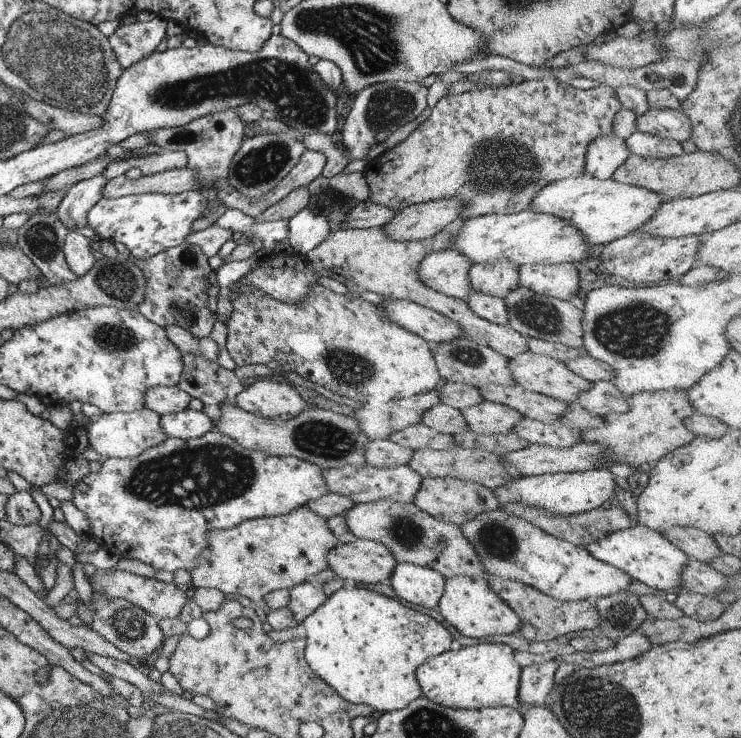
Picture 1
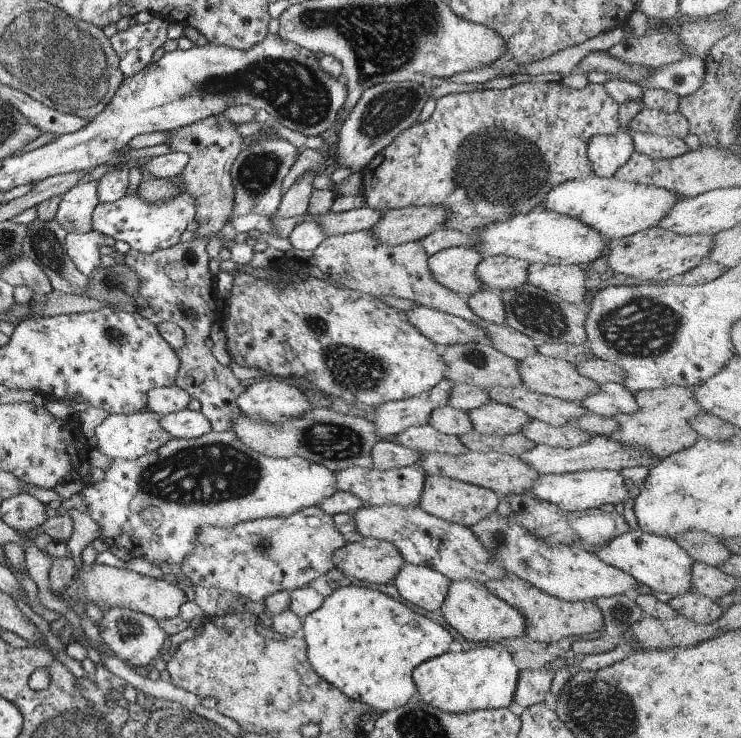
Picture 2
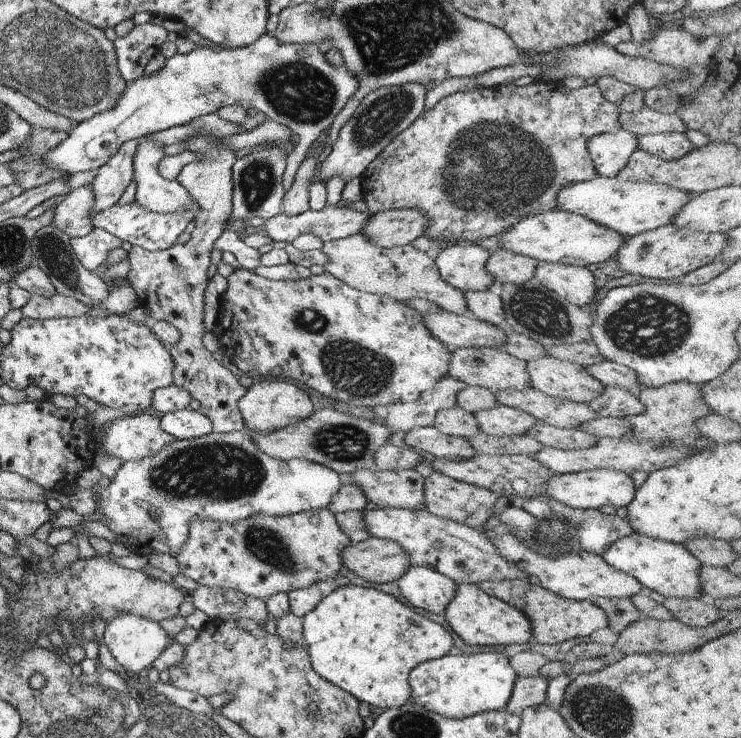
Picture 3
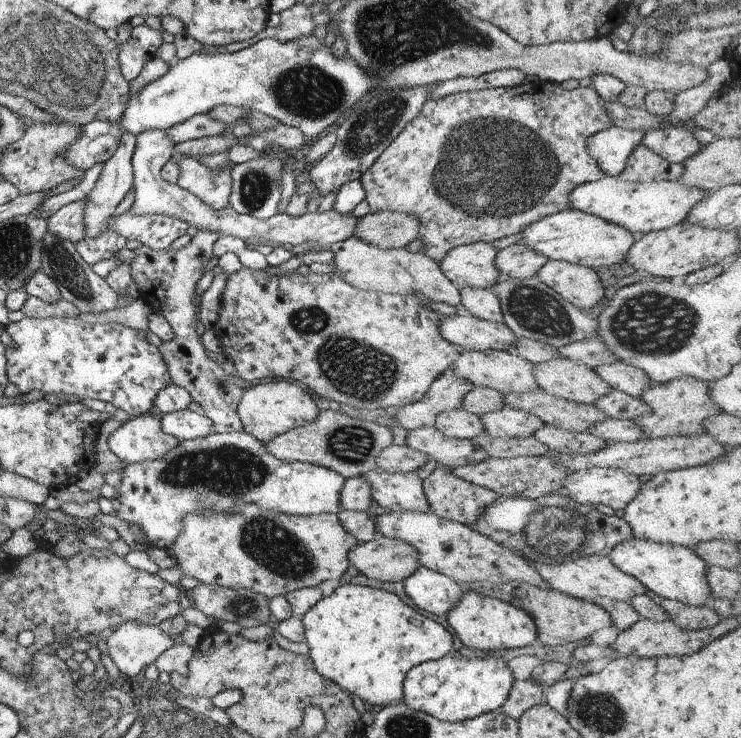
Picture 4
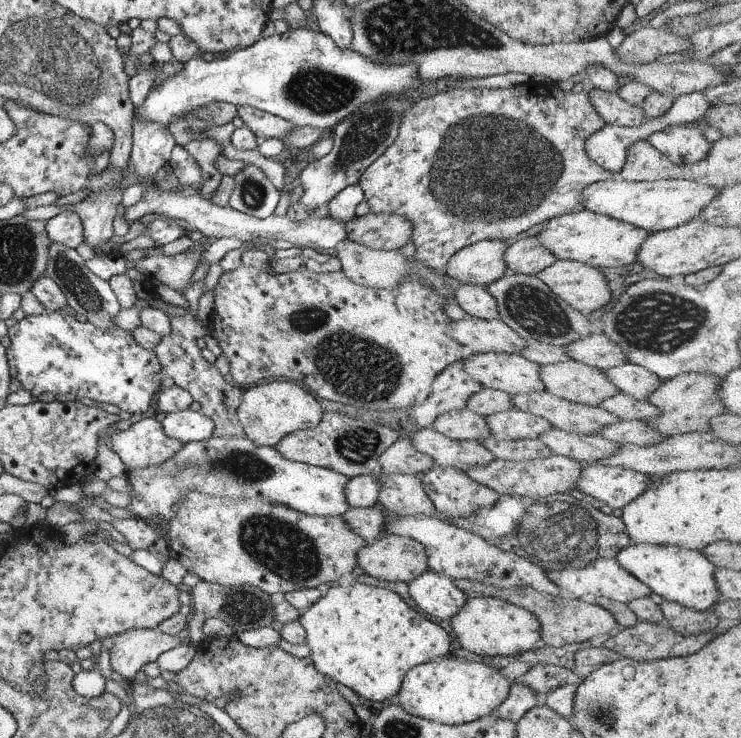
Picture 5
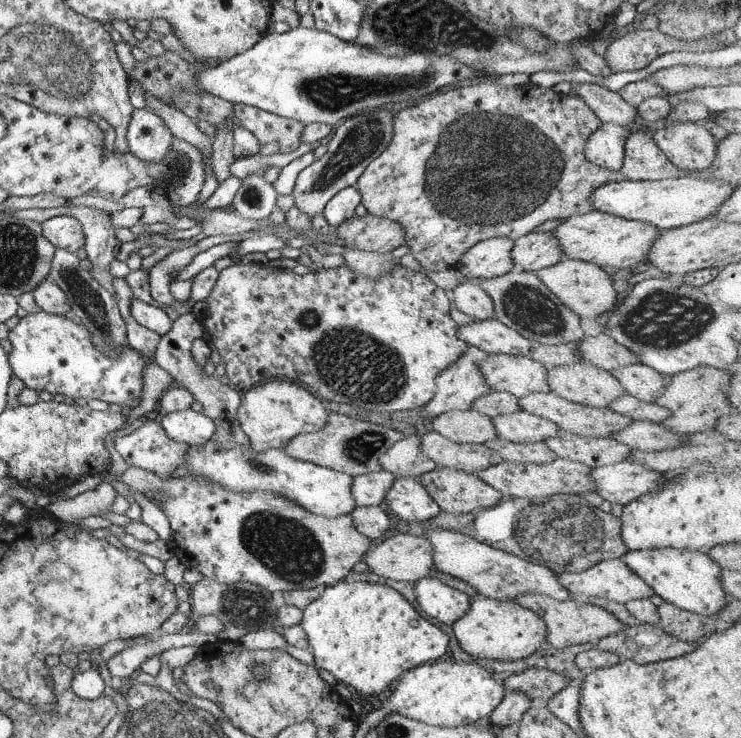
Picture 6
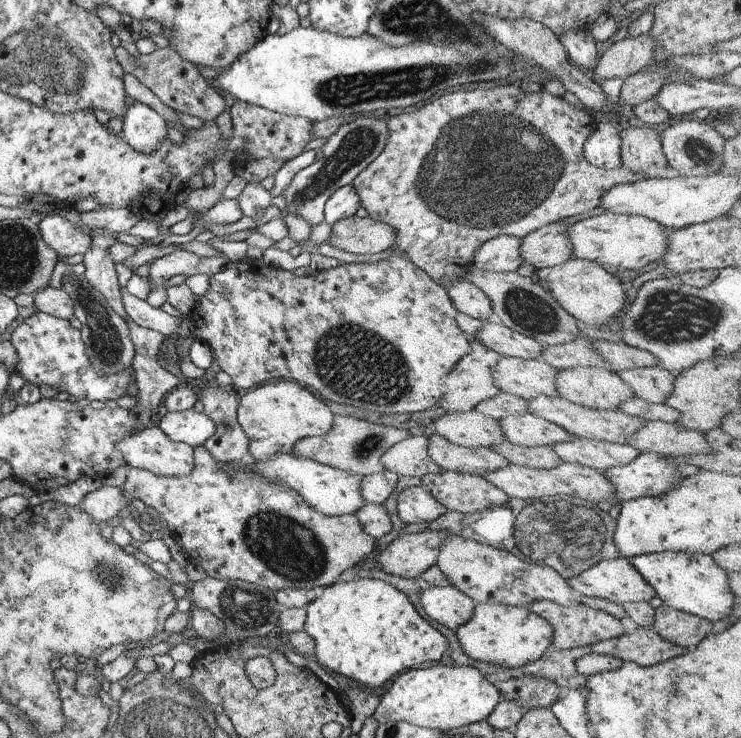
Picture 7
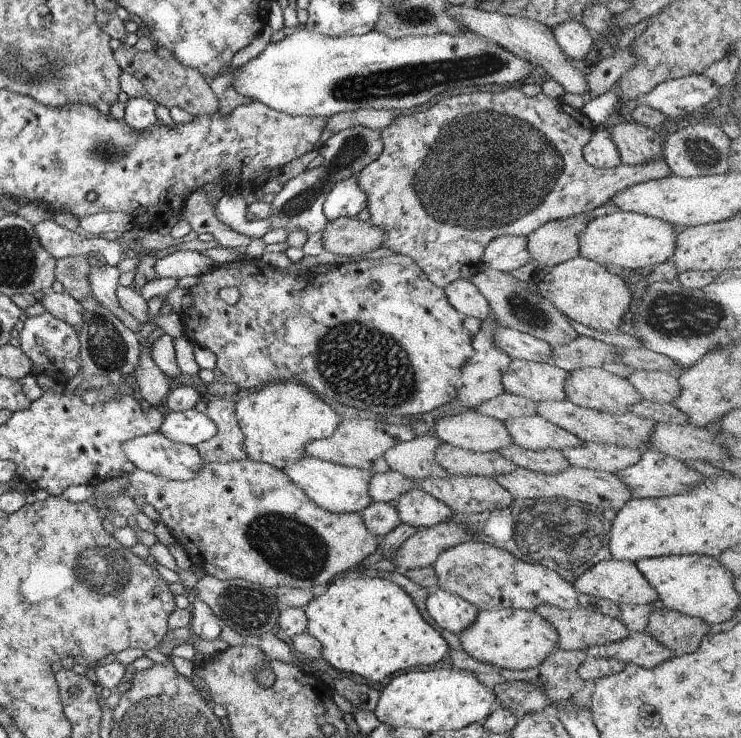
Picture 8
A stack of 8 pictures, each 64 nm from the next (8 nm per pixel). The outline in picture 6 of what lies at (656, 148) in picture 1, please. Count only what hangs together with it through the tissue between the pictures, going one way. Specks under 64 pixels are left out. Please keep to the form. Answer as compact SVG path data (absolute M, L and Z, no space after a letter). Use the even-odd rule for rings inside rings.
M684 121L666 124L653 132L668 160L683 171L703 171L714 164L717 140L702 124Z

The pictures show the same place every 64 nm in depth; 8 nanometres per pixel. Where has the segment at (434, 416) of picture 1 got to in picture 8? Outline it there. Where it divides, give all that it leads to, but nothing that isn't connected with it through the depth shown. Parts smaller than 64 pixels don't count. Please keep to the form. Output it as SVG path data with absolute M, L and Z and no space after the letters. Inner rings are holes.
M474 409L441 418L435 434L444 443L474 452L491 453L514 446L502 421Z

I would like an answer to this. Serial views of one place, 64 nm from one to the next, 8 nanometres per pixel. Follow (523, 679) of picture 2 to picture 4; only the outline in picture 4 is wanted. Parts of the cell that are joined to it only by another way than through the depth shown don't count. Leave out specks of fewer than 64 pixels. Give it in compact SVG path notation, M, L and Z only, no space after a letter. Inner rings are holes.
M530 679L514 681L500 711L518 720L529 708L542 705L542 694L544 694L544 689Z

